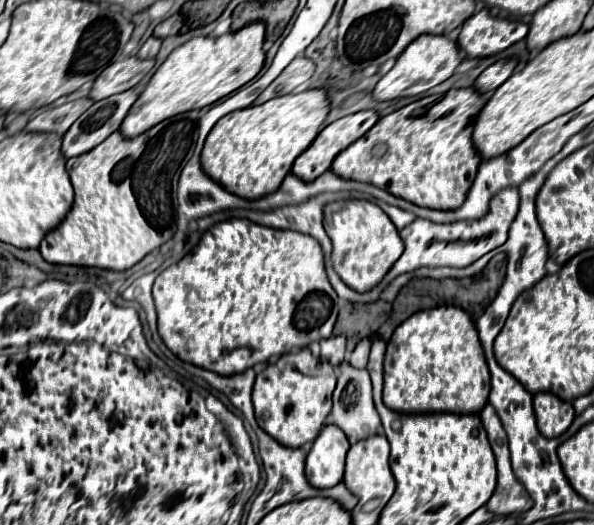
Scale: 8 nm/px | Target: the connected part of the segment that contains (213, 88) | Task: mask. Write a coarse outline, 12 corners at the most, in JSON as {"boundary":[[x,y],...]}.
{"boundary":[[264,25],[194,37],[120,125],[134,139],[212,105],[264,65]]}

